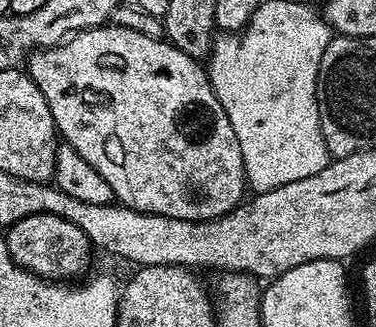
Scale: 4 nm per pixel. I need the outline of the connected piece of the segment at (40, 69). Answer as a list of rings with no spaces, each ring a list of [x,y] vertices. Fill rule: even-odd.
[[[113,23],[100,25],[97,29],[83,29],[81,33],[75,33],[73,37],[63,41],[61,45],[37,50],[28,58],[30,78],[36,83],[36,87],[40,87],[40,95],[44,95],[48,111],[52,111],[54,127],[60,134],[61,140],[71,145],[88,163],[92,163],[92,167],[96,167],[100,175],[104,175],[108,187],[112,187],[115,198],[121,204],[141,213],[164,215],[172,219],[210,221],[214,217],[230,213],[237,205],[243,204],[248,193],[248,182],[240,143],[236,143],[236,131],[232,131],[232,123],[224,107],[220,107],[220,99],[216,99],[212,91],[207,70],[203,66],[201,69],[198,65],[201,64],[195,58],[189,57],[165,39],[149,37],[140,31],[132,31],[128,27],[120,27]]]

